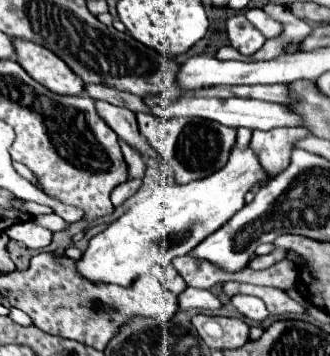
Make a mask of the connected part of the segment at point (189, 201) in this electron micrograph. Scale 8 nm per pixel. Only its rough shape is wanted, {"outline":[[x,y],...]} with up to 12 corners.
{"outline":[[233,148],[209,178],[161,184],[75,268],[127,288],[189,254],[269,172]]}

